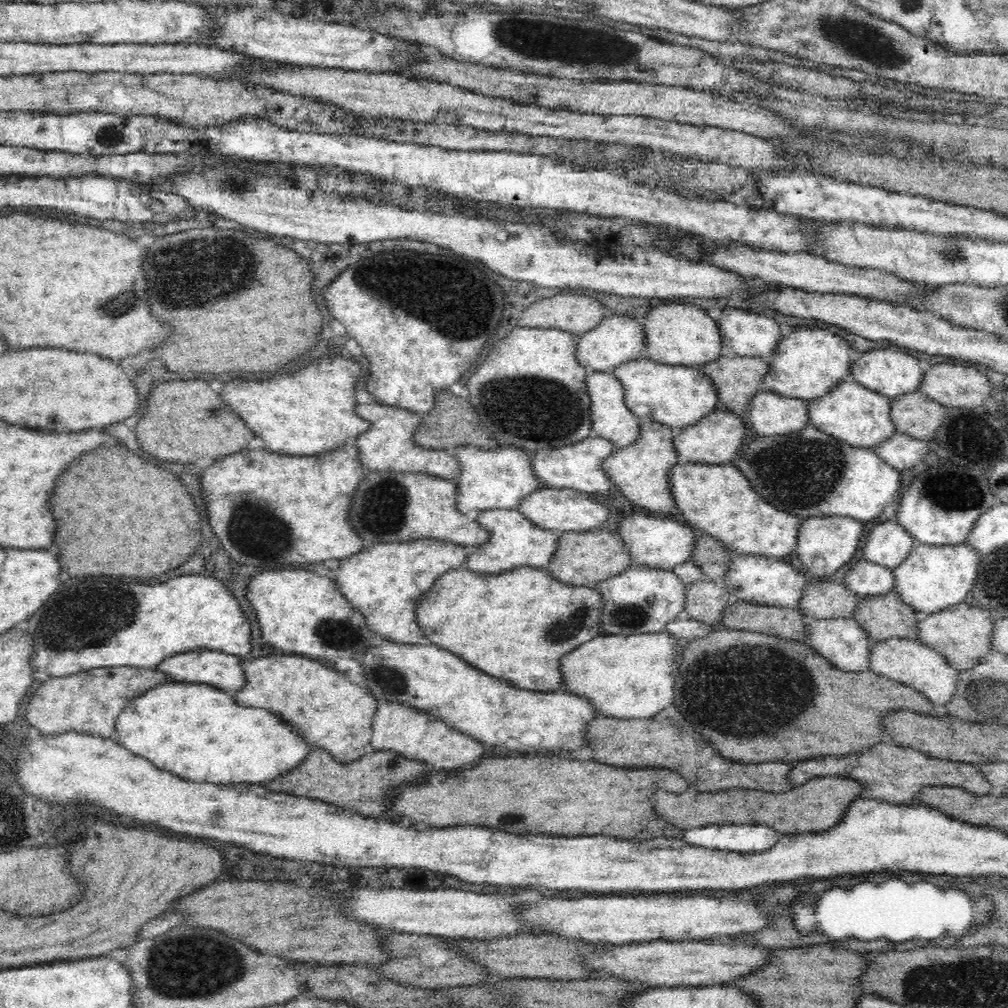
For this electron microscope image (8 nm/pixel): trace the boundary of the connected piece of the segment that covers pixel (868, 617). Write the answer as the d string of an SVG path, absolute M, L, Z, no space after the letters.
M894 591L859 599L852 617L872 642L894 637L916 639L916 611Z

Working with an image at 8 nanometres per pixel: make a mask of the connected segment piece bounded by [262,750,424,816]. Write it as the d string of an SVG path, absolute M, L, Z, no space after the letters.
M314 750L310 756L306 756L300 765L292 771L278 776L264 784L267 790L276 793L290 793L294 796L312 798L321 802L340 806L341 810L350 810L354 814L362 816L376 816L382 814L386 806L386 796L392 788L398 784L404 784L412 778L418 778L424 774L424 764L416 760L402 758L396 752L374 752L366 754L356 762L340 764L334 757L324 750Z

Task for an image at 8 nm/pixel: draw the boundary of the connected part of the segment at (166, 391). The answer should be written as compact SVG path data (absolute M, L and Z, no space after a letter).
M172 380L156 384L144 418L136 426L136 438L144 452L166 462L196 462L200 458L220 458L240 452L254 434L228 410L222 398L204 380Z

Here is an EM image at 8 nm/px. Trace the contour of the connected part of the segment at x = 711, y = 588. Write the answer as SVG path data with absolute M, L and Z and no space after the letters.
M698 579L686 589L683 615L717 627L722 610L733 600L714 580Z

